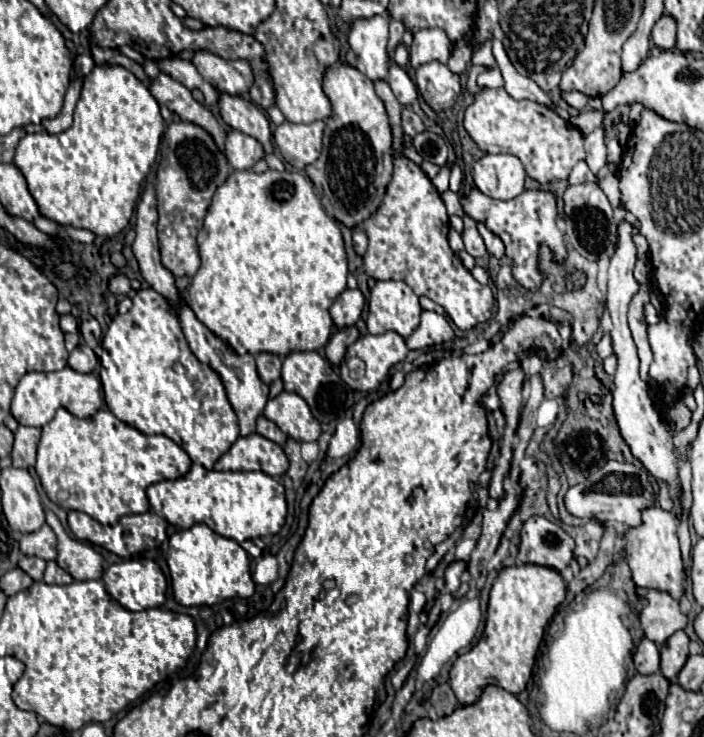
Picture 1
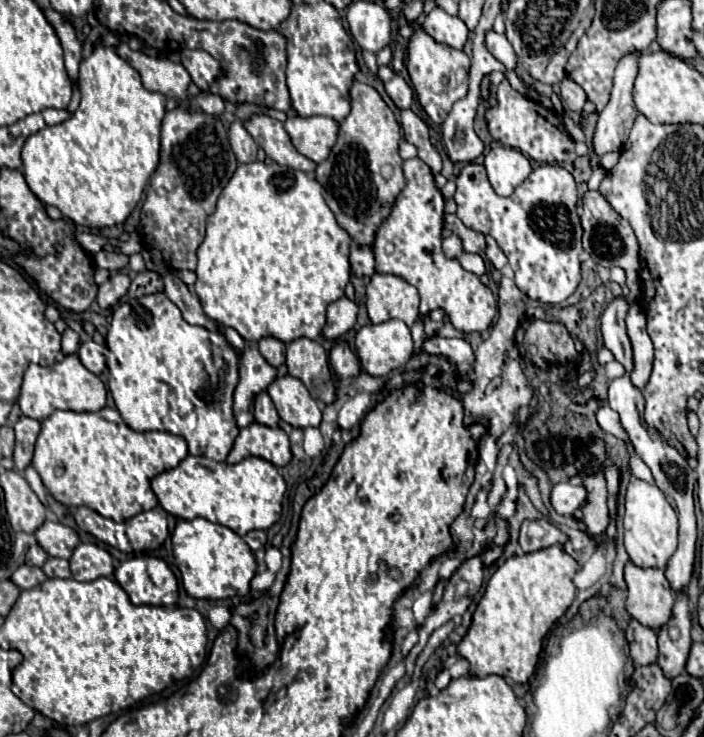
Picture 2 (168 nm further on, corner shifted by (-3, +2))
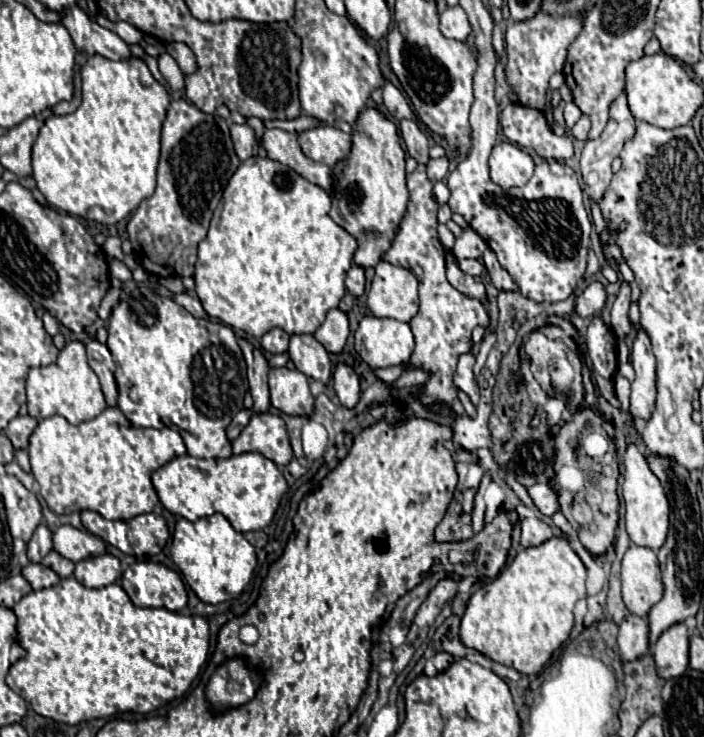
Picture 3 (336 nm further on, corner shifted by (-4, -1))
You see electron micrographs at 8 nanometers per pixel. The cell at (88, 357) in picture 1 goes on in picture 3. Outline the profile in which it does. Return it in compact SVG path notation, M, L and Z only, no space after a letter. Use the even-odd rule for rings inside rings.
M92 341L86 345L88 349L88 365L92 367L92 371L98 375L102 391L106 395L106 403L110 407L116 405L116 397L118 397L118 389L116 389L116 381L114 381L114 361L112 355L108 351L106 345Z

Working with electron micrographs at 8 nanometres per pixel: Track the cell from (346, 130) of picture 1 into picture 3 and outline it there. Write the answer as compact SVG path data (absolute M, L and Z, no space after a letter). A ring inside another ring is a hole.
M370 107L362 109L362 113L352 125L350 135L352 135L350 153L332 167L334 189L330 189L330 197L332 197L330 217L358 241L354 263L362 267L374 267L382 259L382 253L386 253L386 249L392 245L396 229L406 213L408 189L406 189L406 171L404 171L404 149L400 145L396 125L390 119L386 119L384 113L380 113L378 109L370 109Z

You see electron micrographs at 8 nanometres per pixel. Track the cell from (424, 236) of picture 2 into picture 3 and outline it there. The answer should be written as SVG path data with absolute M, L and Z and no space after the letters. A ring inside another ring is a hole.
M418 165L408 175L408 191L410 191L408 211L406 211L400 227L398 227L398 233L392 241L392 247L384 253L382 259L392 263L392 265L400 265L404 269L410 269L416 275L418 285L420 285L420 311L410 321L416 349L414 349L414 355L410 357L408 363L432 373L428 385L424 387L422 403L428 405L428 403L442 399L442 401L450 403L456 413L462 413L464 409L462 409L462 405L456 397L456 389L452 385L454 365L462 353L470 351L472 329L478 323L490 323L490 313L488 313L488 307L480 299L474 299L474 297L460 293L446 279L444 247L438 241L438 233L436 233L438 201L434 199L432 187L434 185L426 175L426 165Z

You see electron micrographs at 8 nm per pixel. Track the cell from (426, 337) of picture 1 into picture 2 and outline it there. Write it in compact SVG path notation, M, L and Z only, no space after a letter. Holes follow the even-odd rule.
M429 338L423 344L423 350L427 354L447 358L457 370L457 380L473 370L475 354L473 354L467 340L461 340L461 338Z

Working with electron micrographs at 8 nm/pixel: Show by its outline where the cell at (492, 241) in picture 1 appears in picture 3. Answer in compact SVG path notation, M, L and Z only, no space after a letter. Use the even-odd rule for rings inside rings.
M486 249L484 255L482 255L482 259L484 259L484 265L486 265L486 269L490 273L490 279L492 279L492 283L494 283L496 289L504 289L504 291L516 291L518 289L514 285L512 277L508 275L508 271L500 267L500 263L496 259L496 253L492 249Z

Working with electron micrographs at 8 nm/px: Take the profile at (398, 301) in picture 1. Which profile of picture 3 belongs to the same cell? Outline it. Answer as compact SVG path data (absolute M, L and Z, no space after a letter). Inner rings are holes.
M380 261L368 291L368 309L374 317L390 317L410 323L410 319L418 313L416 277L404 267Z

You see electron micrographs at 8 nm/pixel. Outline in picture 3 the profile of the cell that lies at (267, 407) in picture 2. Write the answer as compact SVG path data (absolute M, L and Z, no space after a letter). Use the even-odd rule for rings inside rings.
M240 339L240 349L248 365L248 383L254 399L254 413L270 411L270 393L268 393L268 365L260 349L254 349L246 339Z

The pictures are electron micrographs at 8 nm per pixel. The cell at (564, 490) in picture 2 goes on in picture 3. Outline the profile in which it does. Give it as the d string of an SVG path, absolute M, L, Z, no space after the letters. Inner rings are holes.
M532 485L528 489L530 497L534 499L534 505L544 513L544 515L554 515L556 511L560 511L560 503L558 503L558 493L550 487L550 485Z

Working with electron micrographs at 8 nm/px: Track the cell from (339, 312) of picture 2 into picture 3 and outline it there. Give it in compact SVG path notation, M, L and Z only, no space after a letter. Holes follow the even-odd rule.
M332 309L326 315L326 321L322 327L314 333L314 337L324 345L326 351L330 353L340 353L346 345L346 339L350 335L350 325L348 317L342 309Z

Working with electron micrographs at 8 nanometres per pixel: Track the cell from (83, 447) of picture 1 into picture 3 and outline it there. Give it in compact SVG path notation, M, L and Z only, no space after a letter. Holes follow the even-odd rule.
M106 407L98 417L72 425L64 417L54 415L42 419L30 437L30 465L32 475L40 485L40 495L48 503L48 507L62 515L74 513L82 509L90 509L100 513L106 519L122 519L128 521L136 515L150 513L158 505L158 493L152 487L152 473L166 465L168 461L186 453L182 437L174 429L136 429L128 423L124 413L118 407Z

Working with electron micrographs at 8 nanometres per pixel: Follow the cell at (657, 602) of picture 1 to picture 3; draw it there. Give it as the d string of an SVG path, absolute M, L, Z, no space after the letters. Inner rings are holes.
M630 545L622 559L622 597L630 613L648 619L648 611L662 599L664 583L658 557L650 549Z

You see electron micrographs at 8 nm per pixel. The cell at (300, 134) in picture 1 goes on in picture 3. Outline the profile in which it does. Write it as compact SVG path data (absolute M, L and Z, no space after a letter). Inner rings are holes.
M318 125L298 133L298 143L306 157L330 167L350 151L350 135L332 125Z

